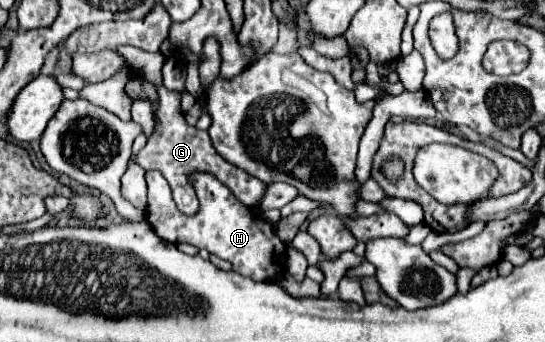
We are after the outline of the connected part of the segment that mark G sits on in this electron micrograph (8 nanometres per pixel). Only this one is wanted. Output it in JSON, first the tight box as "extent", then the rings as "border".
{"extent":[136,86,264,214],"border":[[[160,86],[158,88],[158,108],[154,112],[156,118],[156,126],[152,136],[148,138],[146,146],[140,150],[140,154],[136,156],[136,162],[144,168],[144,170],[160,170],[164,174],[164,178],[168,180],[174,196],[176,196],[176,204],[178,210],[184,214],[194,214],[198,210],[198,198],[190,180],[192,172],[210,172],[212,176],[216,176],[224,186],[230,188],[230,192],[246,206],[254,206],[258,204],[258,198],[262,198],[262,190],[264,190],[264,182],[246,174],[244,170],[240,170],[238,166],[226,162],[212,146],[208,132],[192,128],[186,124],[184,114],[180,110],[180,92],[170,92],[168,88]]]}

